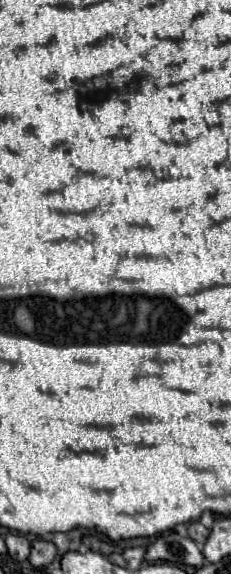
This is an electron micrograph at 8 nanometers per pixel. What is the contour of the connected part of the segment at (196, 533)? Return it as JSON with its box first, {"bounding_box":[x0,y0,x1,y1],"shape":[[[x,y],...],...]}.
{"bounding_box":[189,521,209,549],"shape":[[[195,521],[195,523],[191,523],[191,525],[189,525],[189,537],[197,543],[197,547],[199,547],[199,549],[205,545],[207,535],[209,535],[209,529],[205,529],[199,521]]]}

